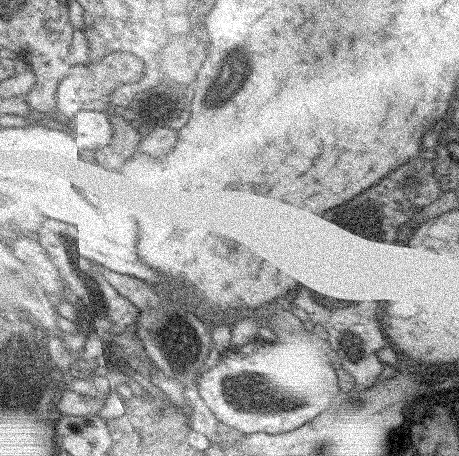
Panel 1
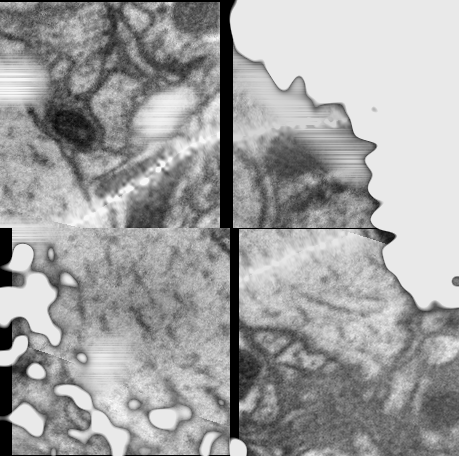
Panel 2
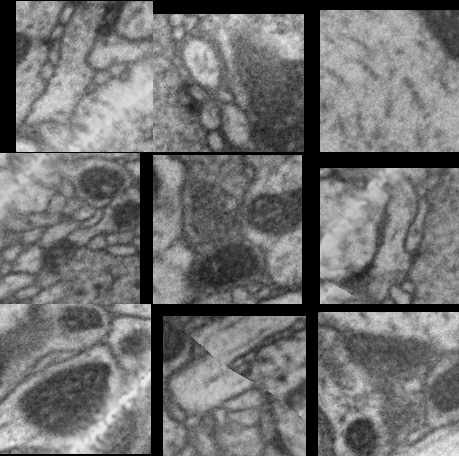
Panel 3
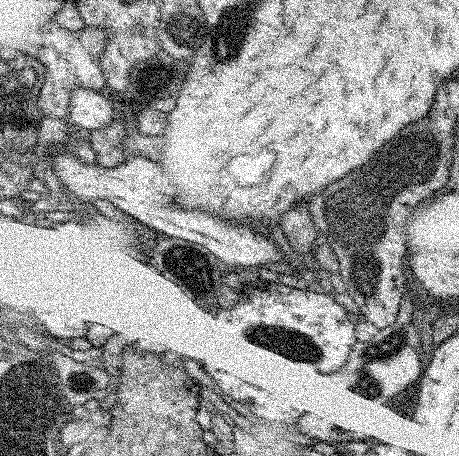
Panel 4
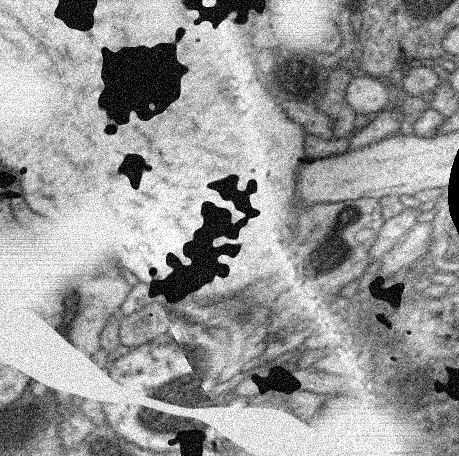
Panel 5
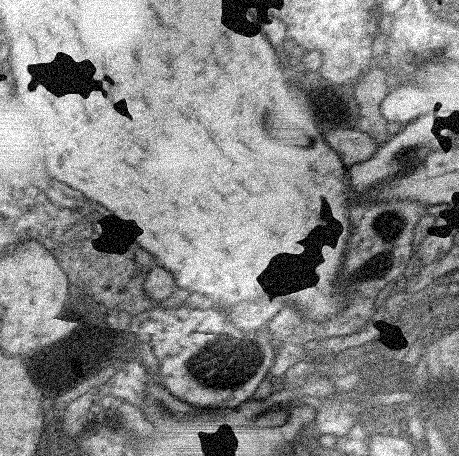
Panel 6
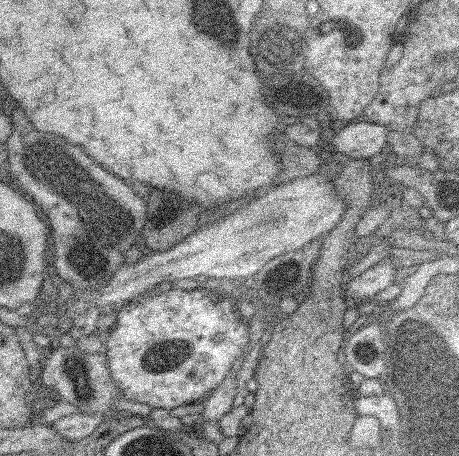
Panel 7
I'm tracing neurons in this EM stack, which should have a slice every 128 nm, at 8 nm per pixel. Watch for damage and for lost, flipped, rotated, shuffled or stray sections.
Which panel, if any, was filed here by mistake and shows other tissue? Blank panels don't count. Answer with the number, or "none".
none

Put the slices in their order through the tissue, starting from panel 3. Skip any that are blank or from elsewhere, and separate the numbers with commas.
3, 7, 4, 1, 5, 6, 2

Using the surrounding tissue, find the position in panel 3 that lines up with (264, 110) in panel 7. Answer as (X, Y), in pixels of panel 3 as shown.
(210, 285)

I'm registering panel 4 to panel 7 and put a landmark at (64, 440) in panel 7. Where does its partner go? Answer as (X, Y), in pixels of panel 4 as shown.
(390, 453)

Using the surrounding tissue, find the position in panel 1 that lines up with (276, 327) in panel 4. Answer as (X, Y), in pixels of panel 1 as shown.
(262, 376)

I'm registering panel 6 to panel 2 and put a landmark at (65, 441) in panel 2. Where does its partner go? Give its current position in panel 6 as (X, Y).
(46, 204)

